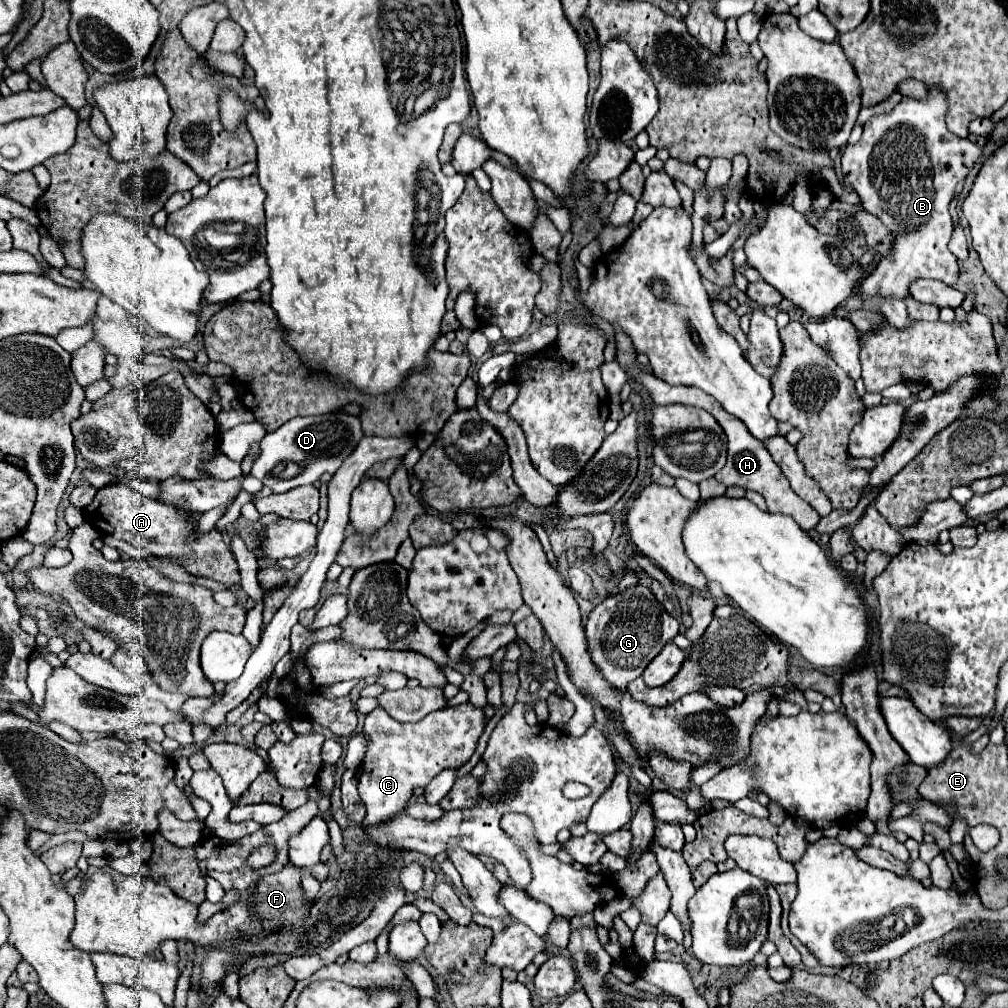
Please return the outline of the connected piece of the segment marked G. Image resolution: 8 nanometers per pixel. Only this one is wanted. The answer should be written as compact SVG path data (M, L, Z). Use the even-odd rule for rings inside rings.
M635 585L633 589L599 603L589 613L585 631L593 661L599 665L603 677L613 685L619 685L619 689L625 689L627 683L639 677L655 655L659 655L661 649L679 633L679 621L665 611L647 587Z

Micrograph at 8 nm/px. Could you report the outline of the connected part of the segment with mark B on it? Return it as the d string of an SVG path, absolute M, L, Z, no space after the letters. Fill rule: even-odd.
M929 87L925 99L903 97L901 103L887 115L875 115L863 125L863 135L855 145L845 145L841 155L843 179L845 185L859 193L865 211L879 217L891 233L895 233L895 245L891 257L883 257L877 269L861 283L859 293L861 301L873 297L907 297L909 285L917 279L937 279L947 285L955 285L959 277L959 265L955 255L949 251L949 239L953 233L953 221L949 215L949 203L955 191L955 185L969 175L975 161L981 157L981 147L969 139L961 139L951 133L945 125L947 115L947 97L939 87Z

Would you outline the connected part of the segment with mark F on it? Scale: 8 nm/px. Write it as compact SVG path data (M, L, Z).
M287 863L283 871L265 875L257 881L255 893L245 903L217 911L207 921L199 921L199 907L177 897L167 885L159 885L143 875L121 875L109 866L90 867L82 879L81 891L75 895L75 929L71 943L89 953L115 953L143 959L159 953L159 945L167 939L197 943L205 949L219 947L227 941L243 937L243 933L259 935L279 927L291 929L309 917L309 899L301 885L301 869Z

